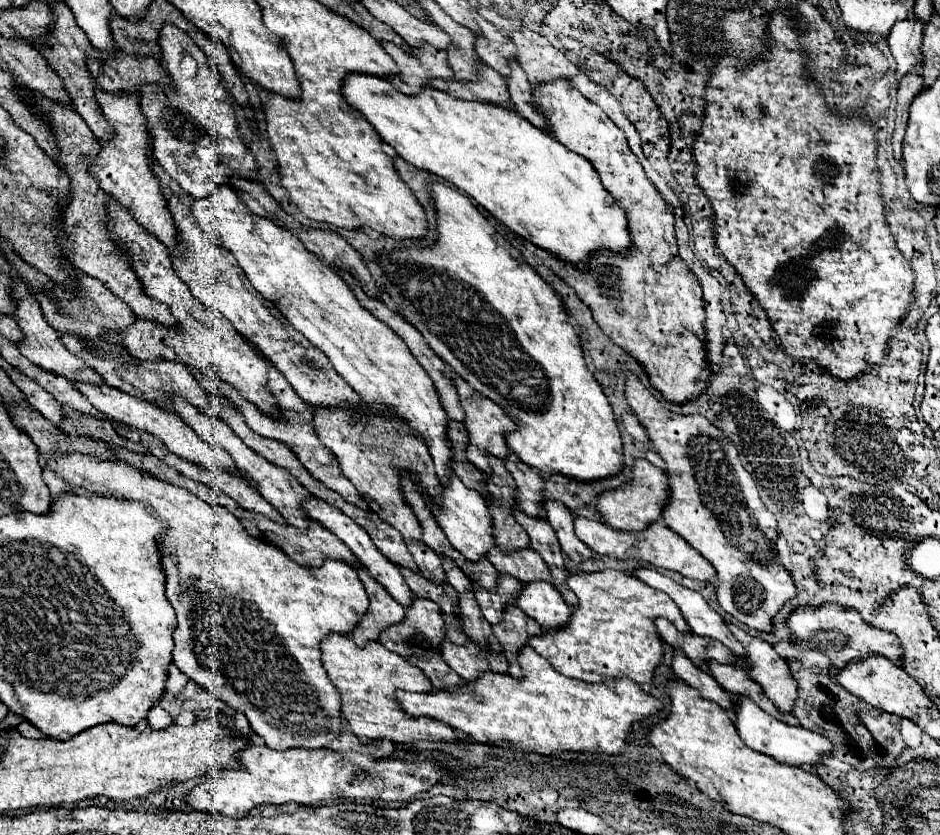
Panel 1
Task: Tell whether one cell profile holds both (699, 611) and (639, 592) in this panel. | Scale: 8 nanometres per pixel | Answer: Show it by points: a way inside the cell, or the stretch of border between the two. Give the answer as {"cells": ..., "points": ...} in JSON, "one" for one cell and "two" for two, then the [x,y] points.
{"cells":"two","points":[[630,573],[632,576],[643,581],[643,583],[647,583],[649,587],[666,593],[675,602],[678,610],[681,610],[690,630]]}

